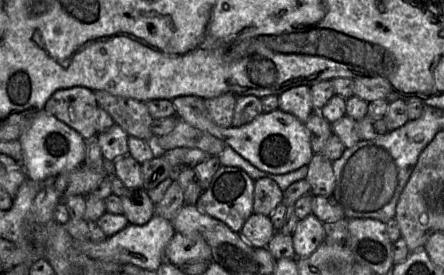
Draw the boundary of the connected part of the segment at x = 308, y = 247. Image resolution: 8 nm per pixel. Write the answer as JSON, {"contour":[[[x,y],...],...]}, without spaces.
{"contour":[[[310,214],[298,221],[292,240],[296,258],[307,258],[313,254],[325,240],[324,223]]]}

